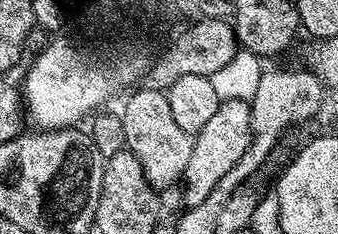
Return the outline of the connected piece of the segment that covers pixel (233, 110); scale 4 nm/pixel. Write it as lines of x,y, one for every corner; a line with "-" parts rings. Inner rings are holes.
223,99
218,104
216,114
208,120
208,125
193,136
192,157
180,180
182,199
187,208
199,209
210,199
210,194
223,182
227,182
230,170
244,157
252,136
250,133
250,103
244,99

